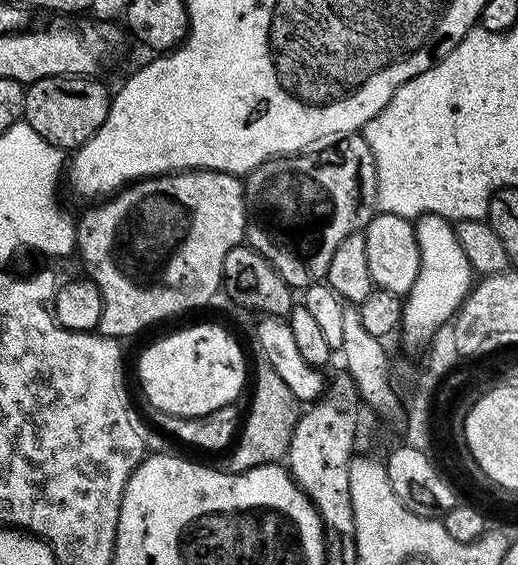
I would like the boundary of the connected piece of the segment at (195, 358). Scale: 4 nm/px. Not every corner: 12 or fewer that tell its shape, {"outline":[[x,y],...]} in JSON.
{"outline":[[198,323],[142,351],[155,411],[196,417],[248,383],[242,347]]}

